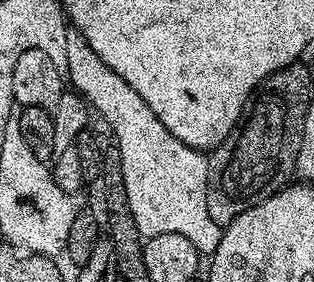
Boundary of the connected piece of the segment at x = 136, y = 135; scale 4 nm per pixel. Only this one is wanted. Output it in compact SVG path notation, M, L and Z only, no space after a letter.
M77 31L67 32L67 37L67 64L64 66L64 71L69 84L70 81L72 83L71 88L78 93L87 104L92 105L92 103L95 102L98 105L102 105L102 117L114 128L114 137L119 141L117 144L119 146L127 145L127 147L130 148L130 157L128 153L128 200L130 203L130 214L136 223L139 233L146 239L163 234L184 235L184 237L192 243L192 246L196 247L198 254L201 255L206 255L210 249L216 249L222 238L222 229L218 225L212 223L210 217L207 215L208 201L206 199L206 184L208 183L208 167L210 166L207 154L201 149L193 149L184 143L180 143L180 139L176 139L176 135L172 135L172 131L168 131L168 127L164 127L164 123L160 123L160 119L156 119L156 115L152 115L152 107L148 107L148 103L144 103L144 99L140 99L140 95L136 95L136 91L132 91L132 87L128 87L128 83L124 83L124 79L120 79L120 75L116 75L116 71L112 71L112 67L108 67L102 62L100 55L96 55L96 51L92 51L92 47L88 47L86 40L82 38Z

